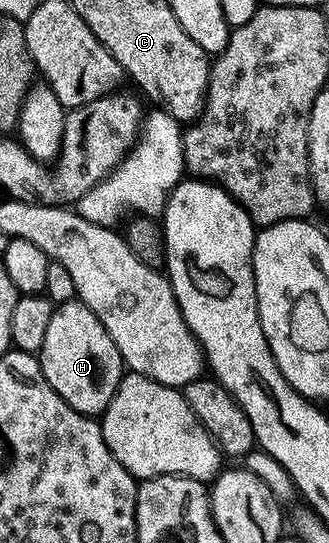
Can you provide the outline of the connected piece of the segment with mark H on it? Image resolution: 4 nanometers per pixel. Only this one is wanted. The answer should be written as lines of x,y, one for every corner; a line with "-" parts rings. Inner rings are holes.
78,298
56,307
49,318
45,346
37,355
49,386
53,386
53,390
82,416
95,418
104,412
125,375
123,356
113,338
106,332
97,314

